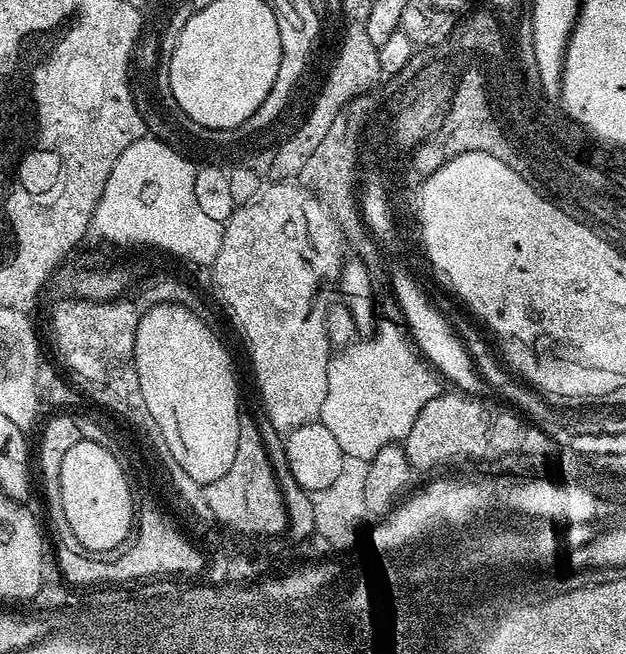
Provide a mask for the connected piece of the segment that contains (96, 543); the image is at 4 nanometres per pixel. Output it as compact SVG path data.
M83 438L70 446L66 458L62 458L63 509L70 529L88 552L116 550L129 539L125 533L129 519L128 492L114 460L109 450Z

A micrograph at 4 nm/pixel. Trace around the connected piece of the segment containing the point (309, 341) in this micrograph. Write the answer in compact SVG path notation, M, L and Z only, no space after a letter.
M272 182L270 184L272 185L268 189L265 187L259 194L251 197L248 203L239 205L227 223L224 224L222 246L218 252L218 258L210 266L210 272L212 272L212 284L216 287L216 296L220 299L225 314L232 319L233 326L240 331L240 336L244 339L245 346L248 347L248 356L252 359L252 372L256 375L256 388L260 391L261 402L264 403L263 415L281 434L287 434L298 426L313 423L320 415L322 402L326 402L326 374L330 359L326 318L329 305L333 303L334 293L340 283L340 269L346 263L346 255L344 256L344 246L340 242L342 232L332 231L330 226L322 221L320 207L312 200L312 193L308 193L297 182Z

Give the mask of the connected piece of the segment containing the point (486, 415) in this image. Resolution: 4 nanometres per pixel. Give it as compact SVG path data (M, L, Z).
M459 390L450 391L441 391L422 406L418 418L414 418L414 426L410 426L410 434L402 441L413 469L436 468L447 460L468 460L489 451L488 431L492 422L490 412L484 409L484 400Z

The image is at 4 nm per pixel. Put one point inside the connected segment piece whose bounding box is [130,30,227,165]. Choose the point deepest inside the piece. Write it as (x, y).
(166, 121)

